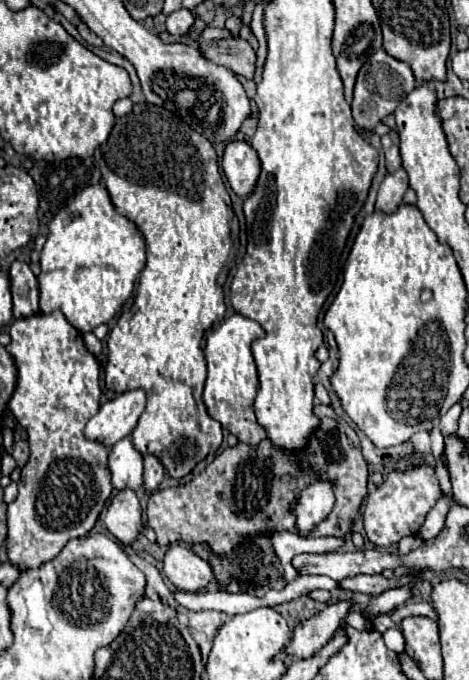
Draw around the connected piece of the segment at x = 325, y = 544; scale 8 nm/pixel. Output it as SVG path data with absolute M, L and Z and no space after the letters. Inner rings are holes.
M281 530L281 532L273 532L271 534L271 542L275 548L277 558L281 560L283 568L285 568L285 582L291 582L297 578L297 570L293 568L291 560L297 554L323 554L323 552L333 552L337 548L343 546L343 540L339 538L301 538L299 534Z

